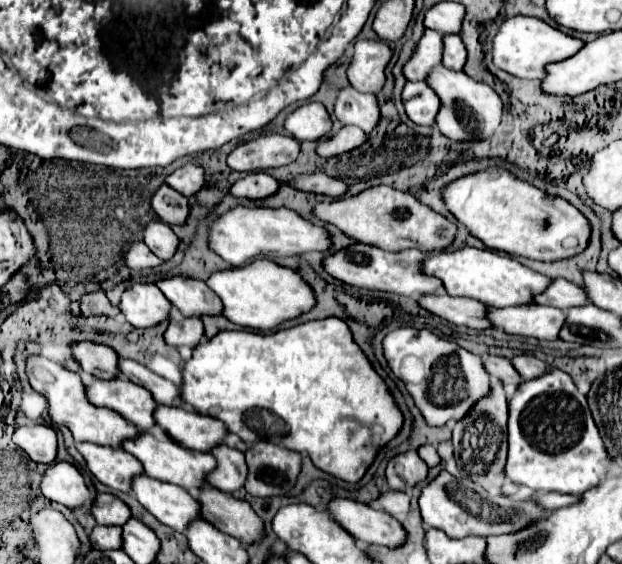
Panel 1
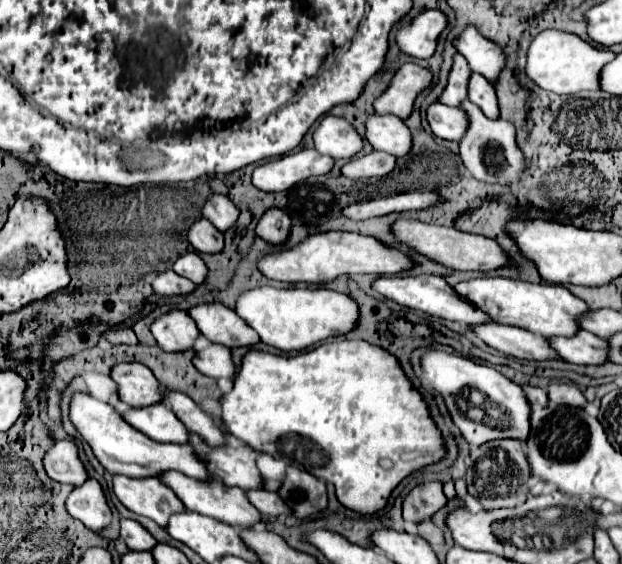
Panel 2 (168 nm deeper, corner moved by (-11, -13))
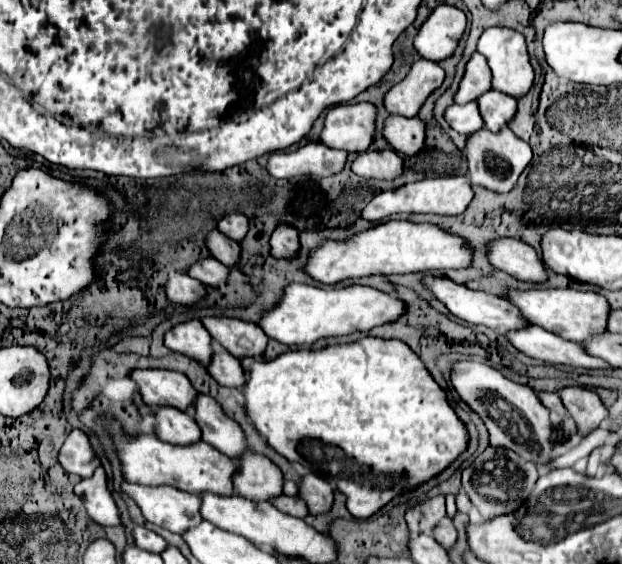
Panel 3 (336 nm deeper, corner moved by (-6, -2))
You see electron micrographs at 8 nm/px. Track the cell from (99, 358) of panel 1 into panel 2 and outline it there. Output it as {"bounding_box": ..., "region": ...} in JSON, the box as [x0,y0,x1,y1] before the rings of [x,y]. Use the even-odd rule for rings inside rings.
{"bounding_box":[111,362,159,406],"region":[[[125,362],[125,364],[115,364],[111,368],[111,378],[117,384],[117,394],[121,402],[129,406],[151,406],[151,402],[159,402],[159,382],[151,374],[151,370],[143,364],[137,362]]]}

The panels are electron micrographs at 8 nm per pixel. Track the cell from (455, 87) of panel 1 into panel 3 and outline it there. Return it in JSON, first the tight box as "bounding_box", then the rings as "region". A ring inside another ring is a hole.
{"bounding_box":[466,127,532,193],"region":[[[504,127],[500,133],[490,133],[482,129],[476,135],[472,135],[466,145],[466,157],[468,157],[468,175],[472,185],[480,185],[494,193],[508,193],[514,189],[520,173],[530,163],[532,151],[522,139],[518,139],[510,131],[510,127]]]}

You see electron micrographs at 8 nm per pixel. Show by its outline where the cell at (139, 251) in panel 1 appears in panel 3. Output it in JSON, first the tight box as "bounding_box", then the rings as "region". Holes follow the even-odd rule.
{"bounding_box":[166,273,208,305],"region":[[[174,273],[168,283],[166,283],[166,295],[172,303],[178,303],[178,305],[196,305],[198,301],[202,301],[208,293],[206,293],[206,287],[192,279],[190,275],[184,275],[184,273]]]}

